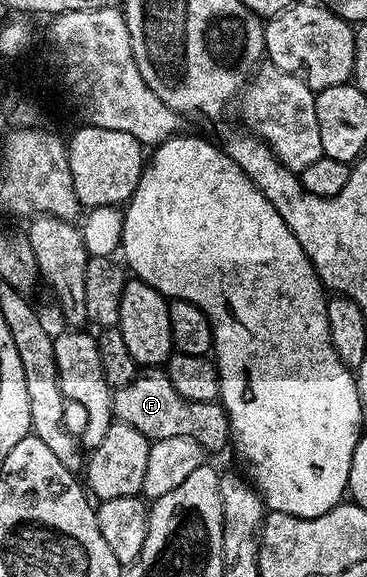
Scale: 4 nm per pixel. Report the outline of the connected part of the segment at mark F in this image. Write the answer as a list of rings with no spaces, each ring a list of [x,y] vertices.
[[[144,371],[136,376],[126,387],[115,390],[112,395],[112,415],[121,425],[134,427],[149,442],[161,441],[162,439],[174,439],[175,437],[192,437],[206,451],[220,449],[227,446],[230,441],[228,416],[224,414],[224,406],[216,401],[188,401],[174,387],[164,371]]]

